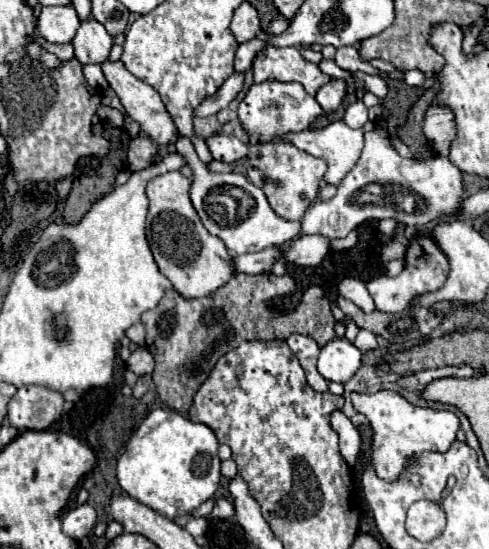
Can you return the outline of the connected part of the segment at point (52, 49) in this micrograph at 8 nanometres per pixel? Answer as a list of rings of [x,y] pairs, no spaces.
[[[36,28],[36,42],[48,52],[56,54],[62,61],[68,61],[74,57],[74,49],[71,43],[51,45],[41,37],[38,28]]]

